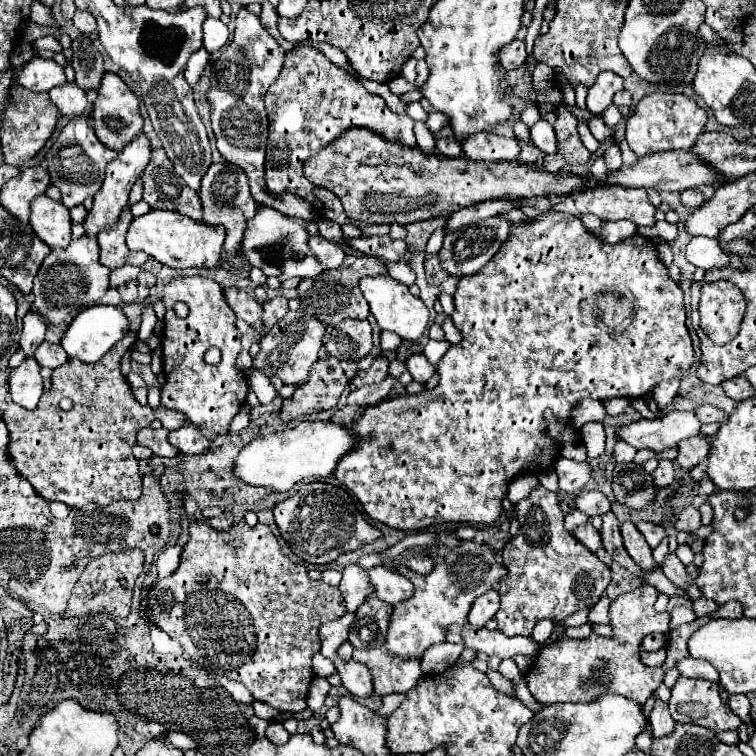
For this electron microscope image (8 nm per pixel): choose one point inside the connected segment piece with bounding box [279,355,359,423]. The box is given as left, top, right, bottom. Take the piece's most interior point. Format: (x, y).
(329, 376)

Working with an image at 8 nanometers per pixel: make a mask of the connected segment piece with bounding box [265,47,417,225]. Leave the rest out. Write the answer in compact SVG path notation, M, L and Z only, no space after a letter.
M297 47L285 55L279 79L265 95L265 107L271 121L265 161L267 189L271 193L295 193L311 201L319 217L339 225L347 223L341 201L327 189L319 189L307 181L303 177L303 163L351 127L365 127L387 141L399 141L407 147L417 147L413 133L415 121L411 117L391 113L383 97L369 93L363 83L349 77L343 69L335 67L325 55L311 47Z

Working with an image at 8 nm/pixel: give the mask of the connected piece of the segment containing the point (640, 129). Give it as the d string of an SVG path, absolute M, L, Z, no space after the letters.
M651 93L645 95L637 107L635 113L627 119L627 133L625 139L633 153L639 157L645 157L649 153L659 151L671 151L671 147L685 147L691 149L697 141L697 137L703 133L707 123L707 113L703 107L699 107L693 99L681 93Z

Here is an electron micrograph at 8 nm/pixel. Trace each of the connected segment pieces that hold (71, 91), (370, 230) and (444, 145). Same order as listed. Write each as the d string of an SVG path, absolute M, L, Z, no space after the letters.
M63 83L55 89L49 91L51 101L59 107L59 111L67 117L79 117L83 115L85 107L87 107L87 97L85 97L85 89L77 87L75 83Z
M355 223L365 237L371 237L371 235L387 235L389 233L389 225L367 225L367 223Z
M437 139L437 153L445 157L461 157L461 145L457 139Z

